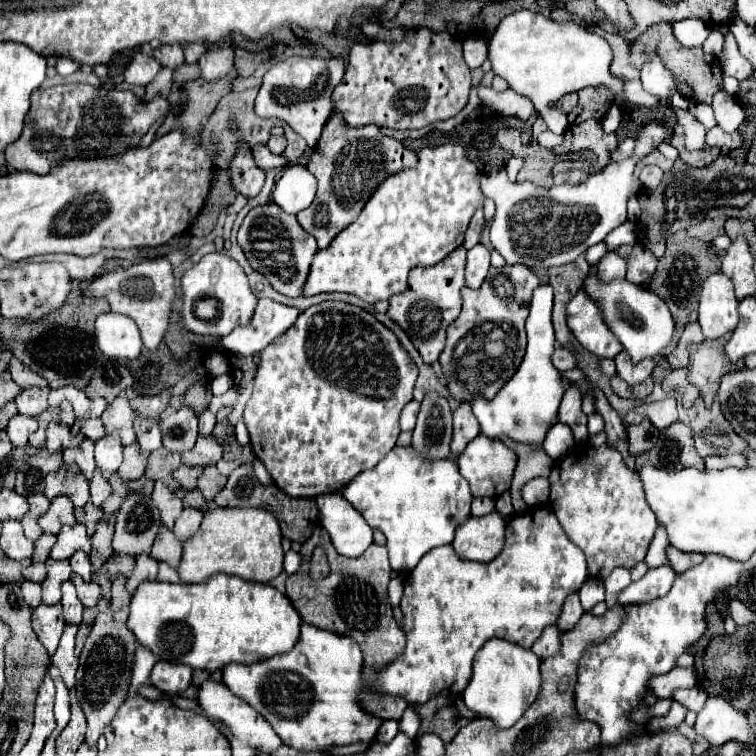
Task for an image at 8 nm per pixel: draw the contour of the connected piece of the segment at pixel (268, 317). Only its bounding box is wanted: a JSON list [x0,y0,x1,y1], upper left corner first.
[215,298,299,356]

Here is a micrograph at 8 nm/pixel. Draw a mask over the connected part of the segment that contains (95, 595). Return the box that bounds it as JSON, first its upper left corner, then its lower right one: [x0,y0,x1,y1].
[73,576,101,608]

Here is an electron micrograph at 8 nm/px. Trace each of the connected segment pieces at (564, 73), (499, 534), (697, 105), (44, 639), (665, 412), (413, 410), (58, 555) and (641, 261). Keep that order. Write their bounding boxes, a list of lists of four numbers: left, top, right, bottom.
[[487,10,617,112],[453,510,505,562],[689,102,717,128],[33,604,65,658],[625,398,677,430],[399,400,419,432],[51,524,91,560],[627,244,657,284]]

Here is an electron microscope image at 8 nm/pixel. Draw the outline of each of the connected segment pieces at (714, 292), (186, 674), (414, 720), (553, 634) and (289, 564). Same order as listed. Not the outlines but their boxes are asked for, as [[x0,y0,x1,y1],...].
[[699,272,739,338],[151,660,193,694],[399,704,421,738],[531,626,561,660],[285,550,301,574]]

